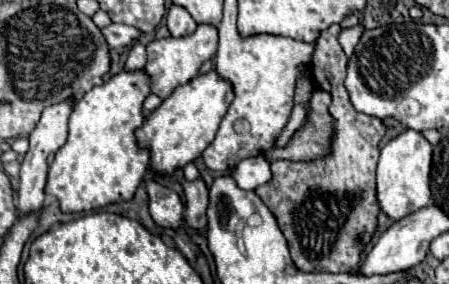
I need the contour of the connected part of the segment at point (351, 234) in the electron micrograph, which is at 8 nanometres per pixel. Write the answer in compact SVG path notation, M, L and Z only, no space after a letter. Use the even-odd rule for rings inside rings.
M332 24L330 28L321 32L316 44L316 52L312 58L310 72L312 76L324 76L324 90L330 92L332 104L328 106L328 112L332 116L332 148L326 156L320 156L310 162L290 162L290 160L276 160L270 164L272 168L272 180L268 184L262 184L256 188L256 194L262 198L262 202L268 206L268 210L274 214L280 230L284 232L290 256L296 268L316 268L316 258L338 258L338 268L356 268L360 264L360 254L364 246L372 240L376 230L376 216L378 216L378 200L376 200L376 162L380 156L378 142L386 132L386 126L382 120L360 114L352 108L348 100L348 92L344 88L346 78L346 64L348 58L342 52L338 44L338 32L340 24Z

